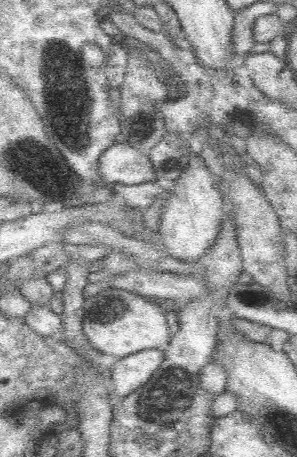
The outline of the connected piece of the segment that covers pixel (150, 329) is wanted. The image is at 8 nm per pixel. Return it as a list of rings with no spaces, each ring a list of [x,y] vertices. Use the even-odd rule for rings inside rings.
[[[101,289],[101,293],[85,299],[85,313],[83,313],[83,333],[91,343],[91,349],[97,355],[113,355],[117,359],[145,351],[145,349],[159,349],[165,351],[171,333],[165,321],[165,307],[157,305],[155,299],[145,299],[135,293],[123,289]]]

